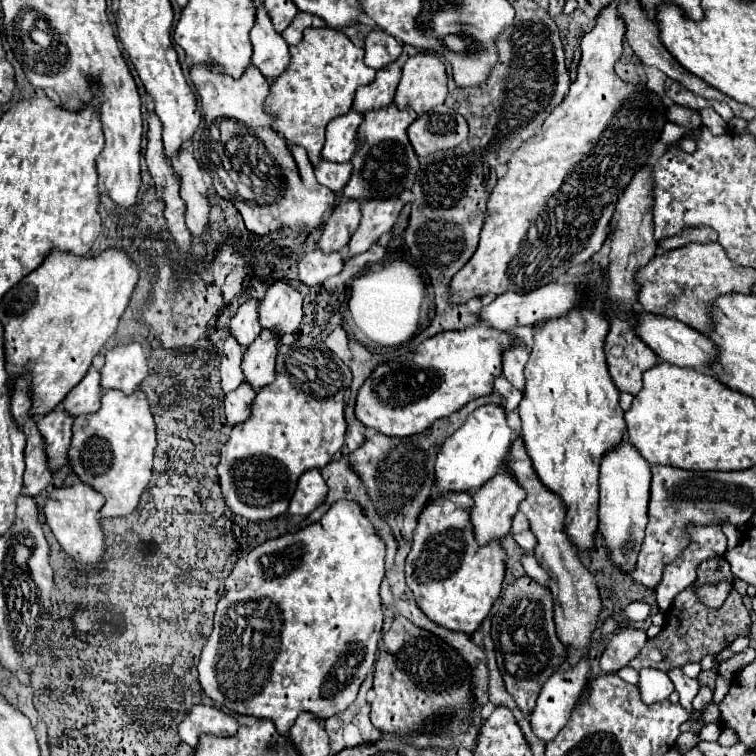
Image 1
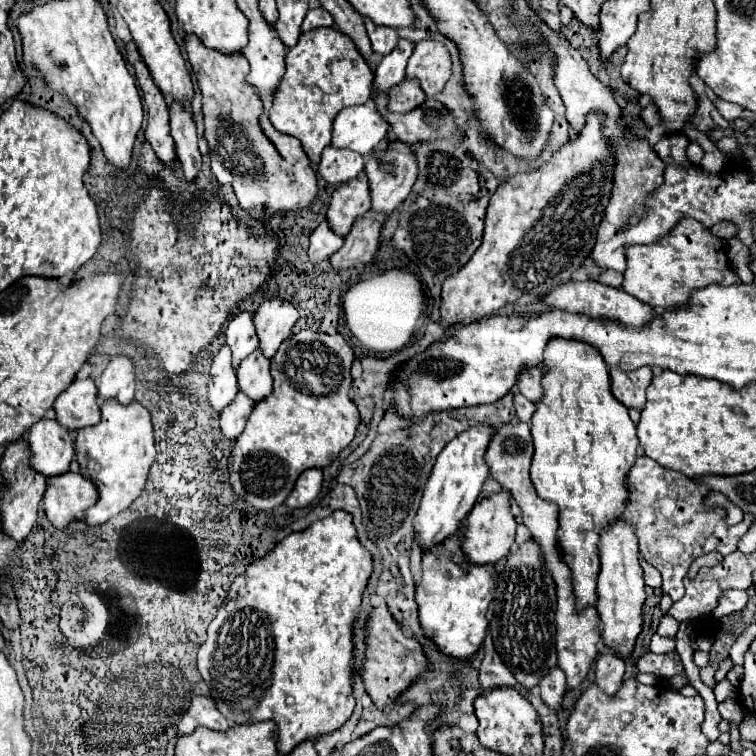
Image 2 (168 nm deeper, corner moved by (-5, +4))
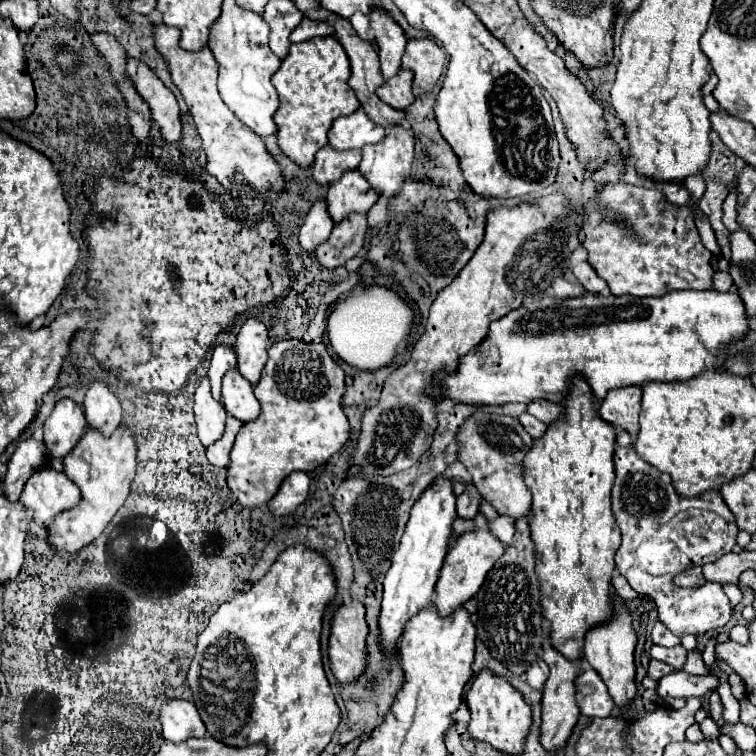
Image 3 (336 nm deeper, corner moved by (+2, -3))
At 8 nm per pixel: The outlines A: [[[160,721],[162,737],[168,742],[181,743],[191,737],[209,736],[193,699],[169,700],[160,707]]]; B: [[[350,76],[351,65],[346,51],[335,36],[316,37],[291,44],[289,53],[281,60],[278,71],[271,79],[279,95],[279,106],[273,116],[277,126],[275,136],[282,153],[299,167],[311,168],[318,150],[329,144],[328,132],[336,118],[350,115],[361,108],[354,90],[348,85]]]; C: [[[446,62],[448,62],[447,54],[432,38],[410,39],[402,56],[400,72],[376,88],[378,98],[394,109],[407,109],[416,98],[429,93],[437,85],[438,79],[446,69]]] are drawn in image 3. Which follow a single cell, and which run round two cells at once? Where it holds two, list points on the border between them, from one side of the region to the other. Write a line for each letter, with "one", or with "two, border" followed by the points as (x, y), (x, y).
A: one
B: one
C: two, border (401, 68), (406, 68), (411, 72), (411, 90), (417, 97)

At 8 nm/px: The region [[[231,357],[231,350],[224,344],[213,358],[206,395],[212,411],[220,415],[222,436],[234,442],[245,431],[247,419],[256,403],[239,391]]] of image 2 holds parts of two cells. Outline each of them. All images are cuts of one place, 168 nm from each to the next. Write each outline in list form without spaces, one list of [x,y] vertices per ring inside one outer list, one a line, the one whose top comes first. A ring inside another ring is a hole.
[[[224,344],[213,358],[208,373],[206,395],[208,404],[216,415],[220,415],[227,407],[230,407],[239,392],[236,369],[232,368],[231,357],[231,350]]]
[[[239,391],[230,407],[220,414],[219,426],[222,436],[233,442],[239,439],[240,434],[245,431],[247,419],[251,415],[254,404],[256,404],[254,400]]]

